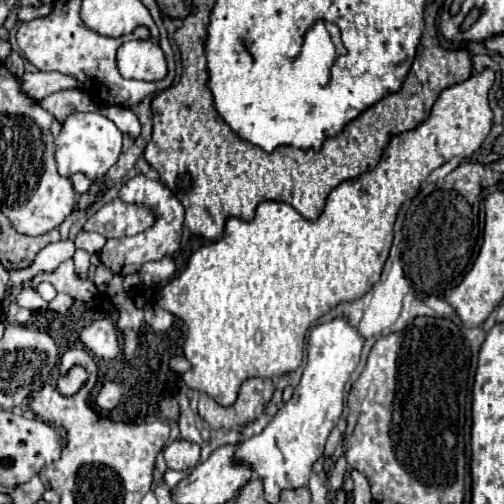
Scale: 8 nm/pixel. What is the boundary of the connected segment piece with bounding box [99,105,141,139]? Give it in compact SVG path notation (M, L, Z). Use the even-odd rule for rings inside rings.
M103 105L99 109L101 115L111 119L123 133L129 133L133 139L141 133L141 125L137 115L129 107L117 107L117 105Z

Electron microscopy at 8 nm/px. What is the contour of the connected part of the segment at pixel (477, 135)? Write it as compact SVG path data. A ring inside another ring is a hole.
M485 69L483 73L471 75L463 83L447 87L421 127L395 135L389 141L373 171L363 173L357 179L343 181L331 191L317 221L303 219L287 203L263 201L257 207L253 221L231 217L225 225L223 239L203 245L191 255L185 271L177 279L169 281L157 299L161 309L167 309L183 319L189 329L183 353L189 359L191 369L182 375L188 387L209 395L219 405L227 407L235 403L239 387L245 379L275 379L293 373L301 365L307 329L329 309L363 297L379 281L393 241L393 223L405 199L417 193L419 185L433 169L453 157L471 157L479 151L493 125L493 111L487 101L493 79L495 73Z

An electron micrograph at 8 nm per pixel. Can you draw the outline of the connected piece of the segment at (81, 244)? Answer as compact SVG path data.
M83 231L83 233L77 235L75 245L77 245L79 249L85 249L87 253L99 253L101 247L105 245L105 241L107 241L107 239L105 239L103 235L99 235L99 233L87 233L87 231Z

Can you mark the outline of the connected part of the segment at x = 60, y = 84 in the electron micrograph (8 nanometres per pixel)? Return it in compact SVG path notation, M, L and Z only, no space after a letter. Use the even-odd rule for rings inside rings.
M33 71L33 73L25 73L21 77L21 89L35 101L41 101L43 97L55 93L55 91L63 91L63 89L75 89L77 87L77 79L73 79L71 75L61 75L57 71Z

